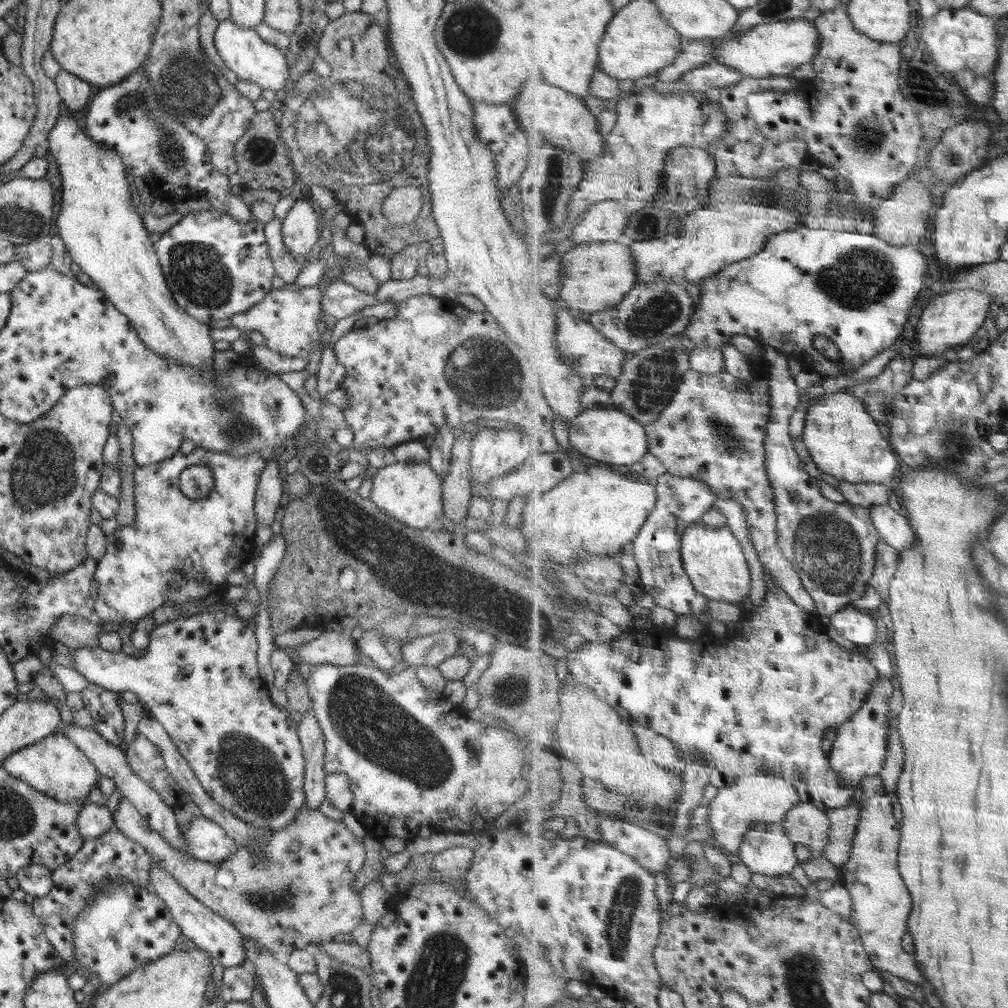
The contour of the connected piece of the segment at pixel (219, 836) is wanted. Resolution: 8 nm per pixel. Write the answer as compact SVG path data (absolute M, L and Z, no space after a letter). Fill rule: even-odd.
M204 816L188 822L181 832L186 854L202 862L222 864L238 848L226 831Z

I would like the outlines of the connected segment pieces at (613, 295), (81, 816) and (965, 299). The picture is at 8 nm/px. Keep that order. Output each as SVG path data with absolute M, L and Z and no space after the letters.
M602 241L597 243L584 243L575 246L562 258L562 274L564 276L562 299L568 304L568 309L580 316L587 313L590 316L596 312L604 312L621 304L638 285L638 259L634 255L634 249L630 247L630 241Z
M88 803L79 810L76 827L84 841L99 838L114 825L114 820L106 806Z
M956 289L950 293L939 294L921 316L916 328L916 341L919 342L913 347L918 348L916 350L927 356L952 354L951 347L966 346L978 335L978 330L983 328L986 322L987 314L992 314L990 312L992 304L994 304L994 296L980 289Z

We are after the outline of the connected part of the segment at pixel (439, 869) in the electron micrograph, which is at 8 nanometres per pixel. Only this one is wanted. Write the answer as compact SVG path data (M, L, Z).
M458 846L449 850L442 850L439 854L434 854L430 859L430 864L441 878L459 880L465 876L470 868L473 850L466 846Z

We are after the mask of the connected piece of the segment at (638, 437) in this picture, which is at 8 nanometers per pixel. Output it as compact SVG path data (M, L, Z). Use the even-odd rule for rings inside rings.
M615 406L588 409L572 420L564 435L565 441L576 448L579 454L606 462L615 468L625 469L642 462L651 453L651 437L647 426L630 413Z

